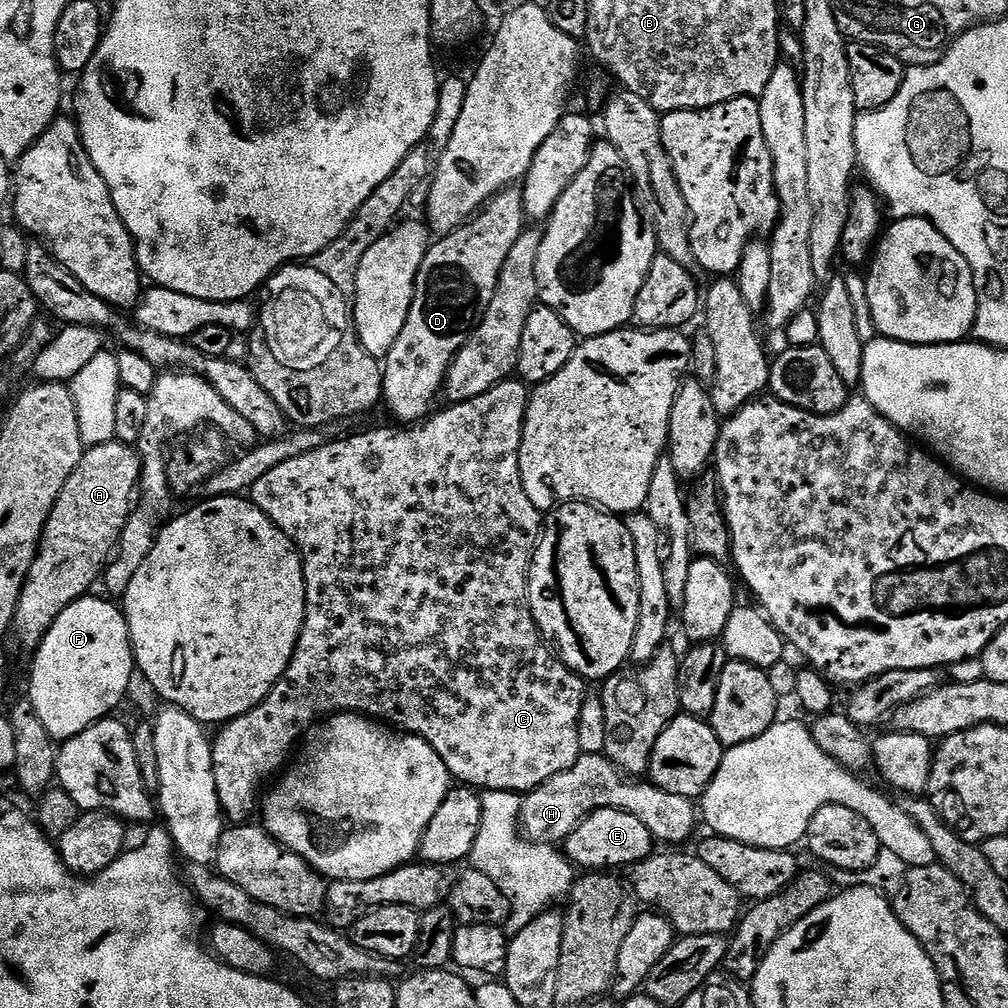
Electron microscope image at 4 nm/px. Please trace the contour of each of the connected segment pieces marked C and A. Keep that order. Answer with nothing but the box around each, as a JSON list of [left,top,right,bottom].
[[212,378,586,825],[11,438,140,653]]

